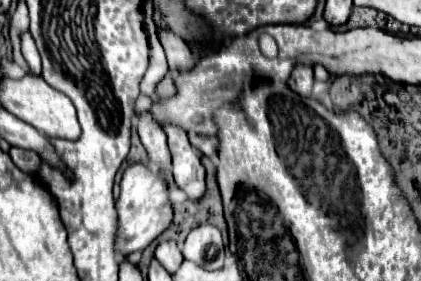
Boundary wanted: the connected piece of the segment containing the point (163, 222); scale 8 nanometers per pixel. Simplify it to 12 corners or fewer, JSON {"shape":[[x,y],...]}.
{"shape":[[140,163],[116,201],[114,249],[142,251],[172,221],[168,189]]}

